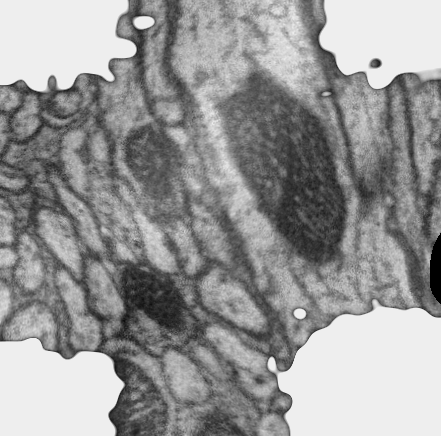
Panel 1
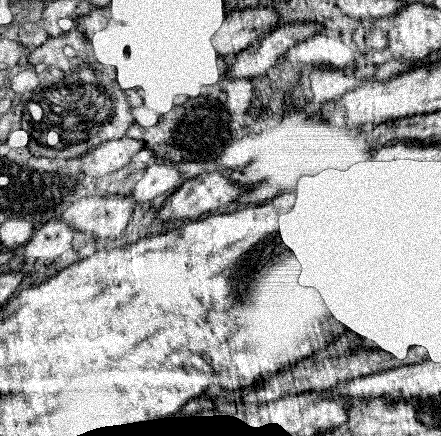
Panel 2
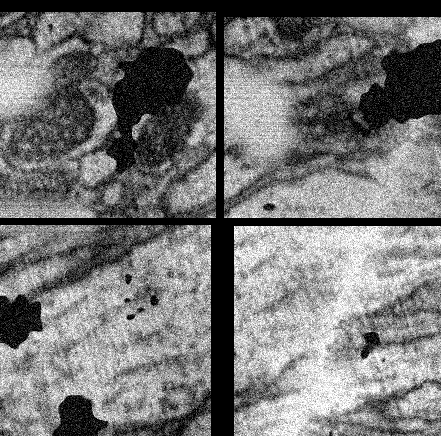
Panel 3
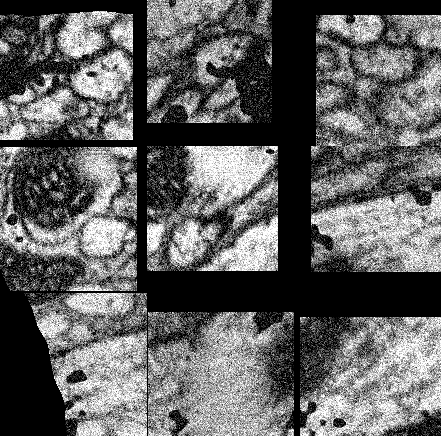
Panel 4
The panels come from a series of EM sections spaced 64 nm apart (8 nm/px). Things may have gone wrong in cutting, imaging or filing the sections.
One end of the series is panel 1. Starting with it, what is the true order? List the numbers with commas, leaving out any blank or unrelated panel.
1, 2, 4, 3

